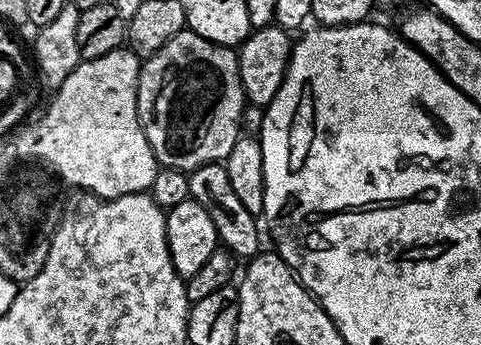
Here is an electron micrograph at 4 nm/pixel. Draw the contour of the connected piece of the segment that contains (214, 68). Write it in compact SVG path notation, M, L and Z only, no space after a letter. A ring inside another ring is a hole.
M186 29L142 62L141 76L137 78L137 116L161 167L188 173L208 163L219 163L228 157L243 131L260 134L265 120L264 108L247 104L237 59L238 52L234 48L212 43L207 37L199 37L199 33Z

